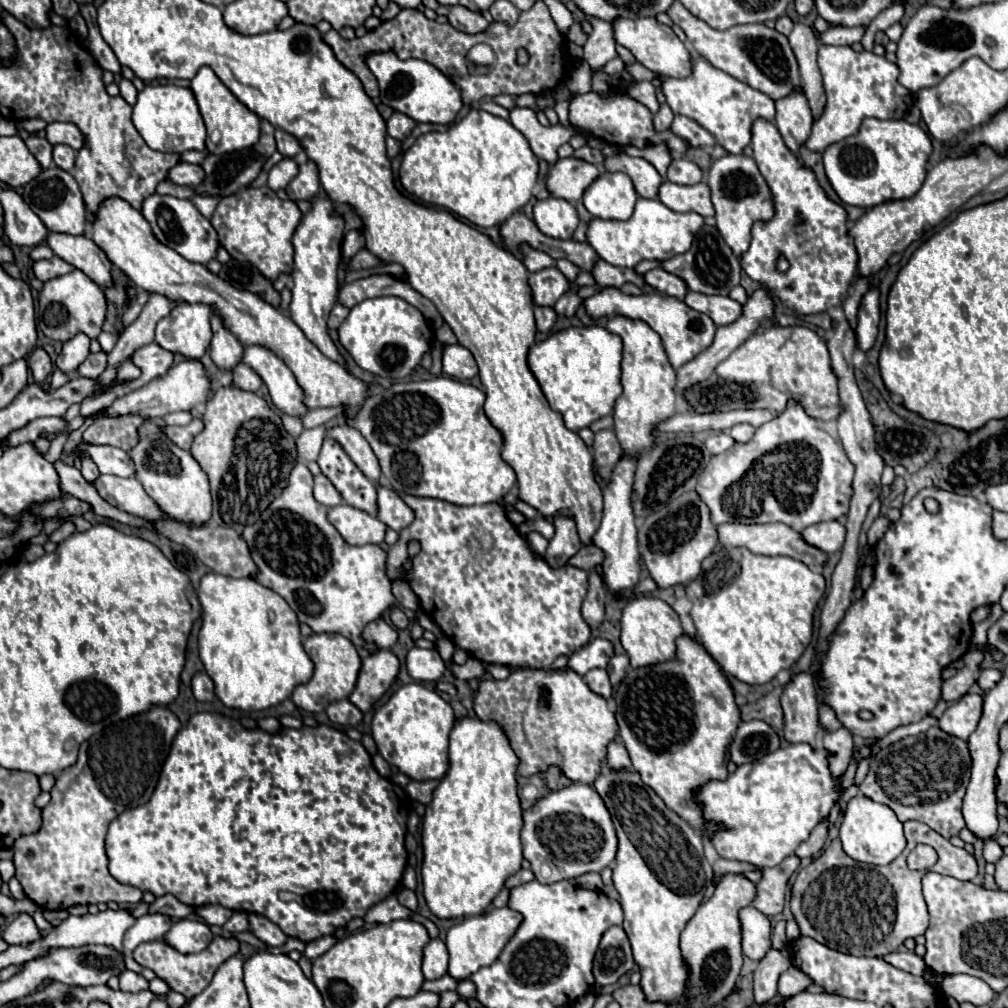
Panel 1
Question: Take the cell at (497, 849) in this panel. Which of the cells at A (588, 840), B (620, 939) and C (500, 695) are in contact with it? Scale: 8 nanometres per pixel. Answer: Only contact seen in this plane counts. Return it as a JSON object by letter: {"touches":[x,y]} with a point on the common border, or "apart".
{"A":{"touches":[520,836]},"B":"apart","C":{"touches":[505,737]}}

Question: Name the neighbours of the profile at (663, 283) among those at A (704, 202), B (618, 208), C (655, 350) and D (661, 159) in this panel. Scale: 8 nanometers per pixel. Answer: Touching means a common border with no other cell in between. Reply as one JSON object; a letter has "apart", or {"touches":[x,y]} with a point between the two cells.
{"A":"apart","B":"apart","C":"apart","D":"apart"}

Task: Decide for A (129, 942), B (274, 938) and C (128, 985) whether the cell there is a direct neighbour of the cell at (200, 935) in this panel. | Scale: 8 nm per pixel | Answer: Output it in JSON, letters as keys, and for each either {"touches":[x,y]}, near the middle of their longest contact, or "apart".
{"A":{"touches":[165,932]},"B":"apart","C":"apart"}

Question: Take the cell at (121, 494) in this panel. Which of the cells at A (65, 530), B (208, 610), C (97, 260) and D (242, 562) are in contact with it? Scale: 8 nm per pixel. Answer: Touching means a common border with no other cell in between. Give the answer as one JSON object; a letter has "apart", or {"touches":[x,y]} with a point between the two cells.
{"A":"apart","B":"apart","C":"apart","D":{"touches":[157,519]}}

